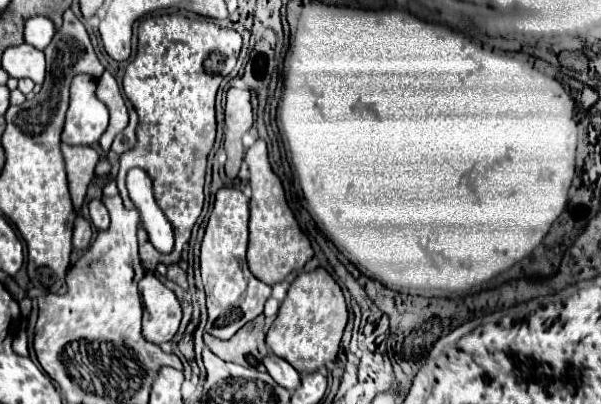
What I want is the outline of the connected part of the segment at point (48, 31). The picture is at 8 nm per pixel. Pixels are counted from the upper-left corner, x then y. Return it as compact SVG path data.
M33 17L25 23L25 43L45 49L55 35L55 23L49 17Z

